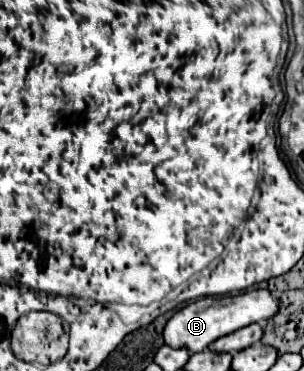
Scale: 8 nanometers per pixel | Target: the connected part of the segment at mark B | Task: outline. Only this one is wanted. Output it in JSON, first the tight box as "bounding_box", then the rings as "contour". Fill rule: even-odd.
{"bounding_box":[164,289,280,353],"contour":[[[252,289],[238,295],[224,297],[204,297],[182,309],[178,309],[164,327],[164,341],[172,347],[188,347],[192,353],[208,349],[208,345],[236,329],[242,329],[250,323],[270,319],[272,313],[280,309],[280,299],[270,293],[270,289]]]}

